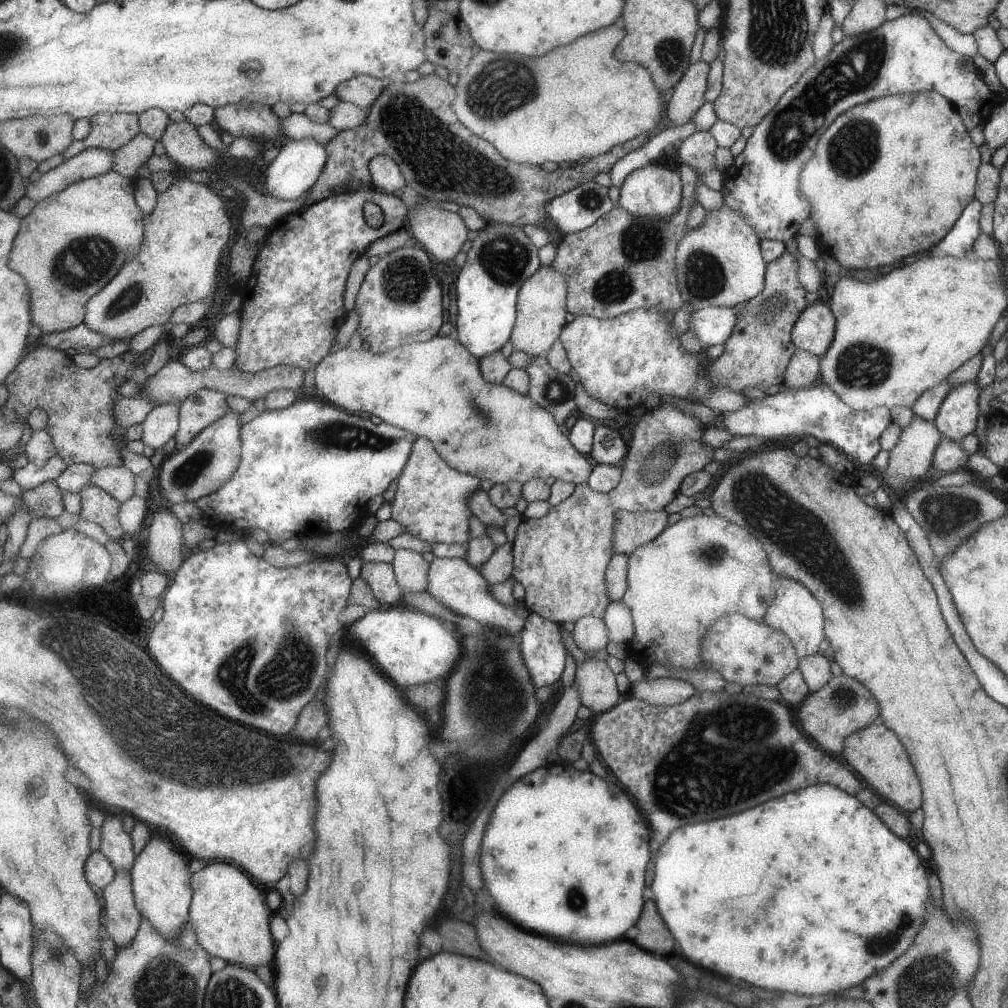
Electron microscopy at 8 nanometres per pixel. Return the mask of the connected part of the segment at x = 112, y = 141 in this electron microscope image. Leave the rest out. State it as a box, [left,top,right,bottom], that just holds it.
[83,113,141,153]

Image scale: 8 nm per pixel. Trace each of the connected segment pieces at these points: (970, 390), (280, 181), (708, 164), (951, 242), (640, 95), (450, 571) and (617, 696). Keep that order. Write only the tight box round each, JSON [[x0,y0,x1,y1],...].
[[933,382,978,442],[266,137,329,201],[677,131,724,192],[930,199,982,257],[452,23,667,166],[427,557,530,637],[576,658,622,713]]

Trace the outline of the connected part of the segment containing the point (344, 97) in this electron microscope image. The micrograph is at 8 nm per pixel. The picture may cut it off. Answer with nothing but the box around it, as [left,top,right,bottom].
[335,75,386,108]

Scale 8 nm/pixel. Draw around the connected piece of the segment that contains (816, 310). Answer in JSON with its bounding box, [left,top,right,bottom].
[793,301,837,360]

